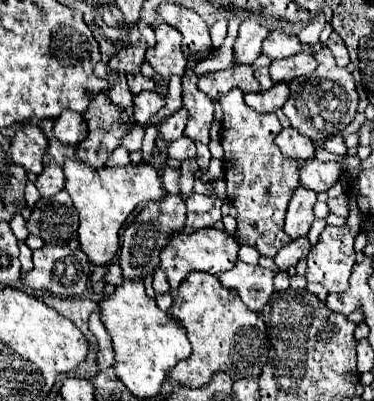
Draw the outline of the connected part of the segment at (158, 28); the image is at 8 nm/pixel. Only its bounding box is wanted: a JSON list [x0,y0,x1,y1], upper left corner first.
[145,22,187,78]

